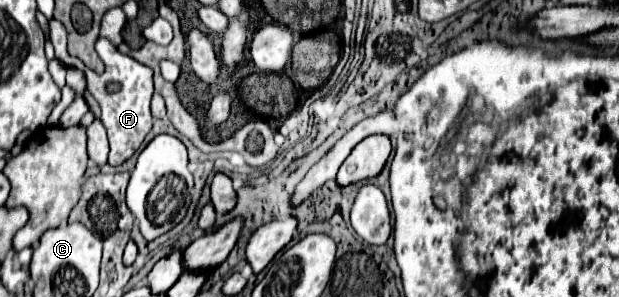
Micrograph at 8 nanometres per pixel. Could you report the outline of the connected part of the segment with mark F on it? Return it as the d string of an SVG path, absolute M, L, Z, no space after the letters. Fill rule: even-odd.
M56 19L50 21L50 39L52 39L54 51L56 51L56 59L60 59L68 67L76 67L76 69L84 71L86 81L88 81L88 91L94 95L94 99L102 107L102 123L108 131L108 141L110 141L108 163L114 165L114 167L122 165L126 159L130 159L140 149L144 137L152 129L152 115L150 115L150 97L154 93L152 69L134 61L128 55L122 55L108 39L100 37L100 39L96 39L96 51L98 51L100 59L104 61L106 71L102 75L98 75L92 69L88 69L80 59L76 59L68 53L68 49L66 49L66 45L68 45L66 27ZM106 83L120 83L120 89L118 91L108 91Z

